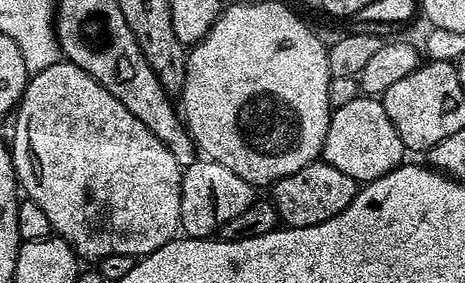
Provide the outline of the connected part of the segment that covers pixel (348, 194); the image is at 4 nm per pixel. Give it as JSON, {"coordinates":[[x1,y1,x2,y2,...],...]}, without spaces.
{"coordinates":[[323,158,302,166,302,170,294,170,294,174,286,174,286,178,276,181,270,188,270,199,280,215,281,225,289,228,305,228,318,226,334,214,342,214,346,206,356,197,358,182,350,178,350,174,342,174,334,166,327,164]]}

